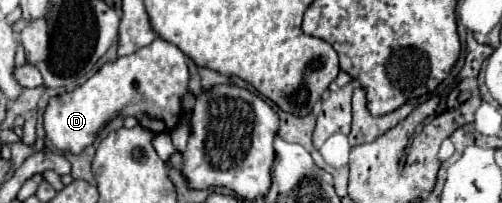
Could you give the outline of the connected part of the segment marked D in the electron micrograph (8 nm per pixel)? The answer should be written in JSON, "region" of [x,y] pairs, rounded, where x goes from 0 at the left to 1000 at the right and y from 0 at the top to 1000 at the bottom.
{"region":[[[311,187],[303,217],[279,236],[275,256],[259,276],[235,286],[231,305],[211,305],[179,394],[171,394],[151,443],[100,483],[92,552],[88,552],[90,680],[100,714],[124,749],[159,759],[171,719],[179,719],[191,690],[199,631],[207,631],[231,571],[267,571],[283,631],[307,660],[315,650],[339,660],[359,611],[359,581],[367,552],[363,493],[375,463],[375,404],[378,404],[378,355],[375,355],[371,276],[347,217],[323,187]]]}

